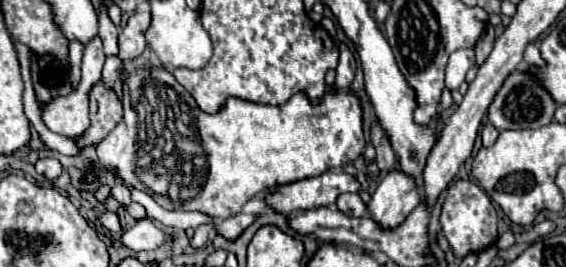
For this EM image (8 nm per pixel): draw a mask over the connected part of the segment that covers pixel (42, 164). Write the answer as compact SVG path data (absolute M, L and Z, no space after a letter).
M43 158L43 160L37 160L37 162L35 162L35 170L37 170L37 174L45 176L47 180L55 180L55 178L63 172L59 160L55 160L55 158Z

